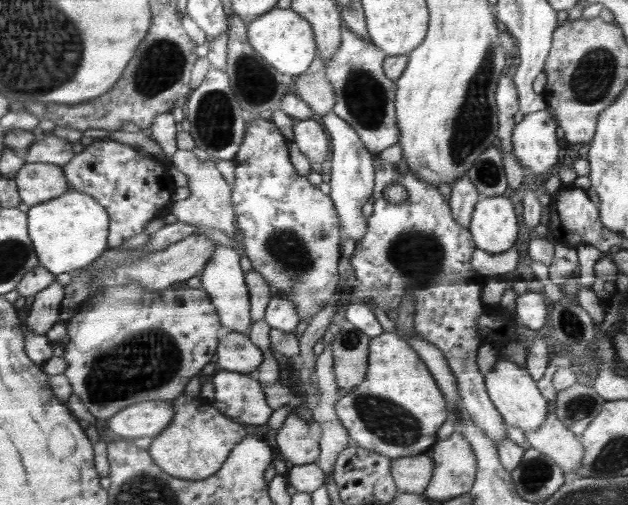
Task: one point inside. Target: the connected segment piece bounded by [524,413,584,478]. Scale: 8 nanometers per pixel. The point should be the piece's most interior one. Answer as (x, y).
(553, 439)

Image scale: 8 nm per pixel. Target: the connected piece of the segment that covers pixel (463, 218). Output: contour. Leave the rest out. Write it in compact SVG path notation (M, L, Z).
M468 173L464 174L458 181L450 184L452 188L452 197L448 204L458 223L461 223L466 229L469 228L472 221L473 210L482 198L478 192L477 186L468 178Z

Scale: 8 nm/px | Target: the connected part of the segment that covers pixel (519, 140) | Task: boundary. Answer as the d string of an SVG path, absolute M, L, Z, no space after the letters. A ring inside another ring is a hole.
M546 112L526 114L511 131L510 141L514 146L514 155L522 166L528 168L528 173L542 176L548 168L558 162L558 142L556 142L556 122Z

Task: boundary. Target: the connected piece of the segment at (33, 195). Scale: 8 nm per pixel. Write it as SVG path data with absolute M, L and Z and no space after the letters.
M27 162L16 179L23 202L31 208L61 198L72 189L65 167L52 163Z

